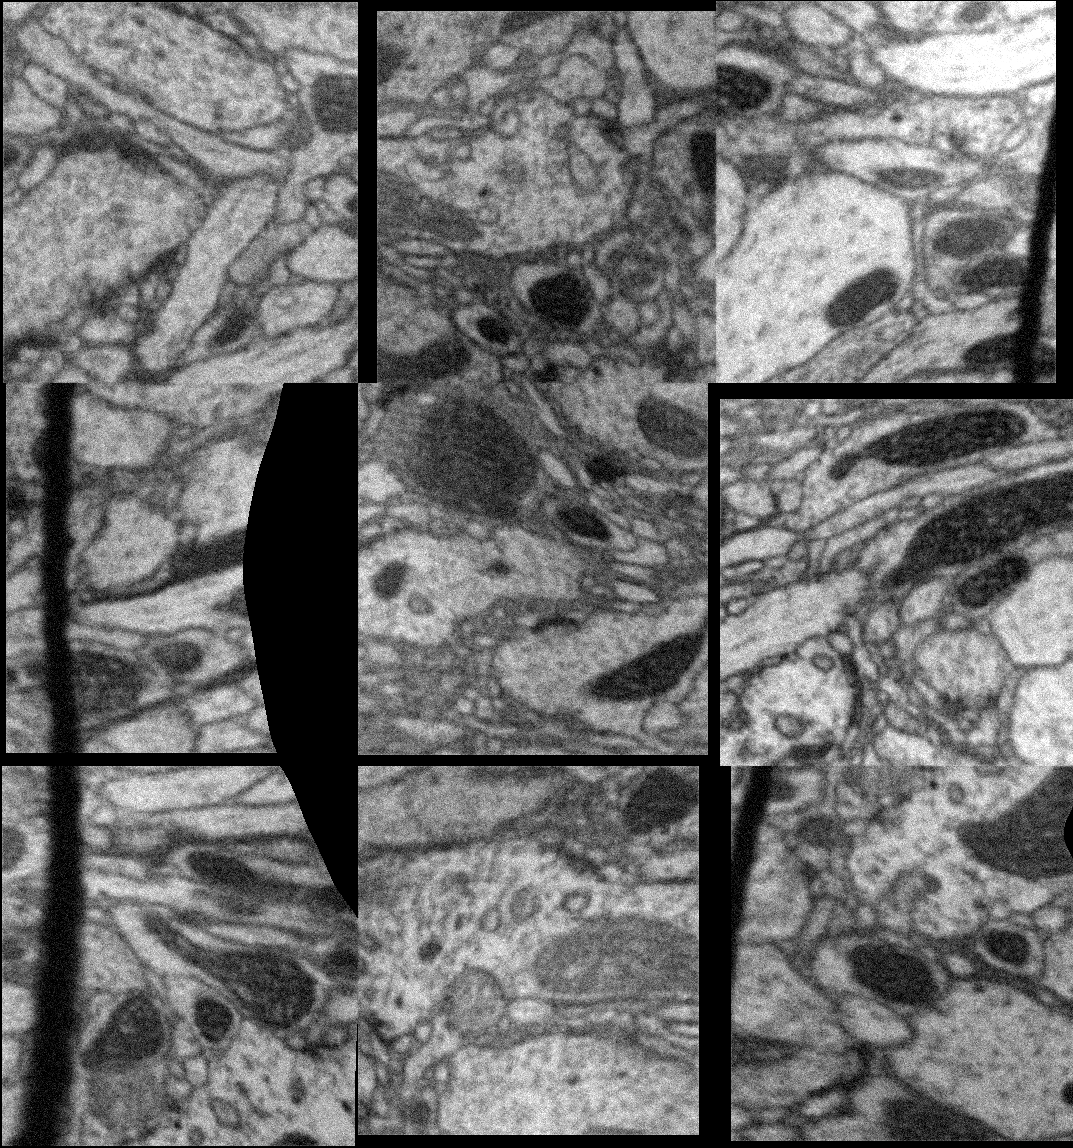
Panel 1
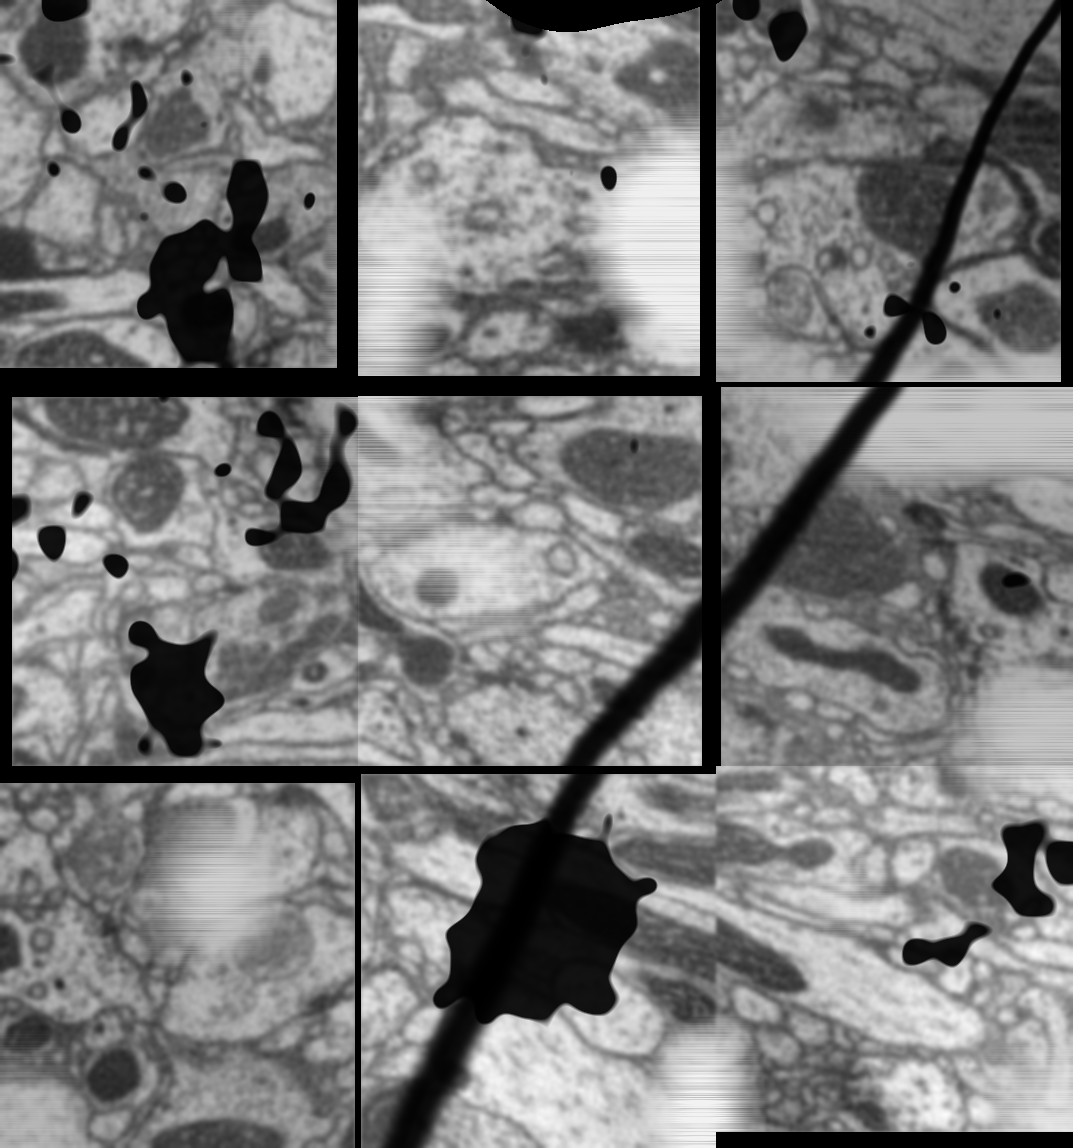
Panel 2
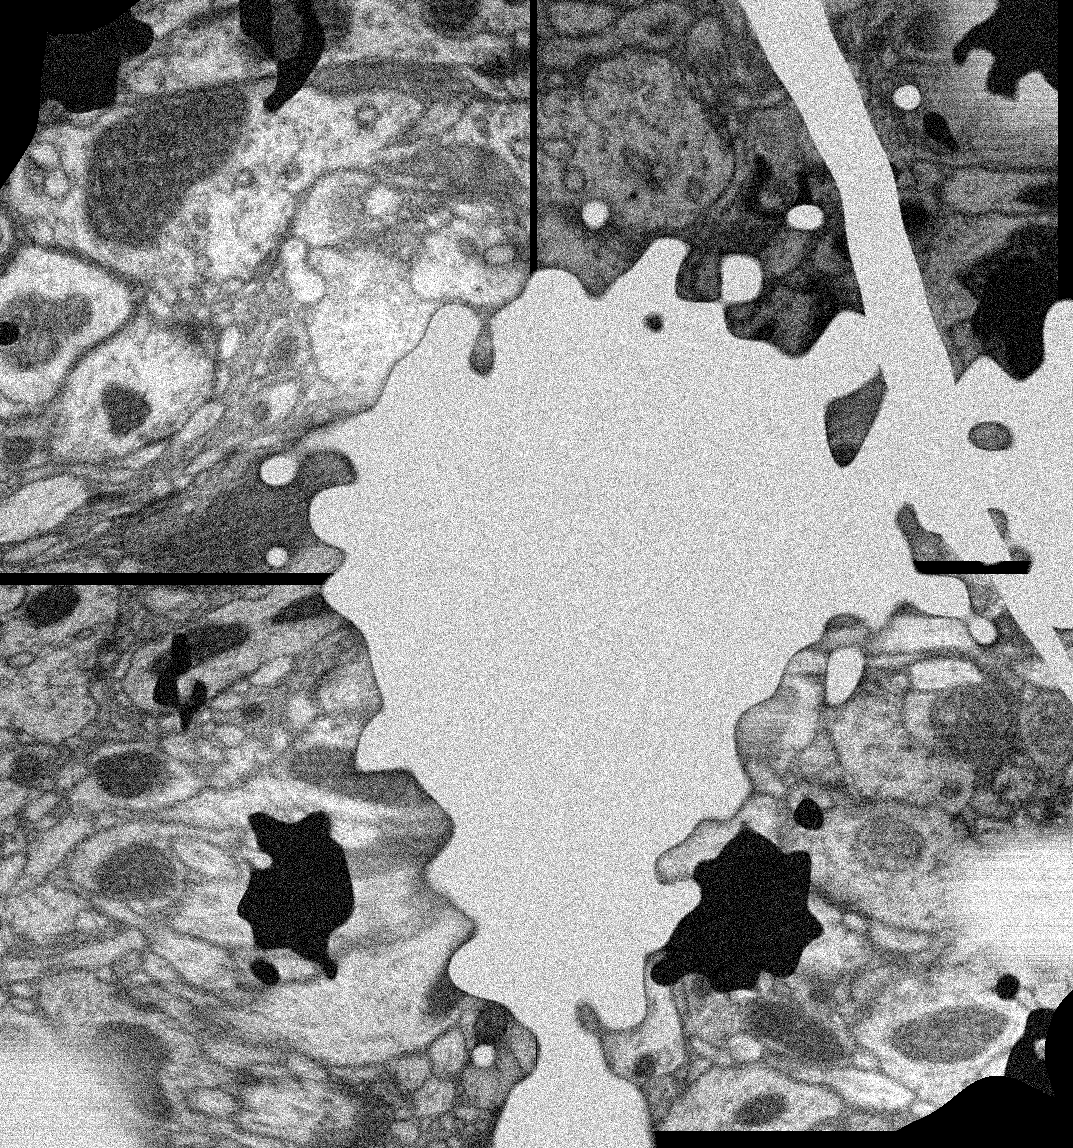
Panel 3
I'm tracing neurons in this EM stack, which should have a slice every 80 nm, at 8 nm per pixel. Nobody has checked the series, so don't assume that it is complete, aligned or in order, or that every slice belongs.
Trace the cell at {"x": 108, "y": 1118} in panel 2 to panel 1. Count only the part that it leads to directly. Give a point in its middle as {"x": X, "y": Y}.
{"x": 876, "y": 1025}

